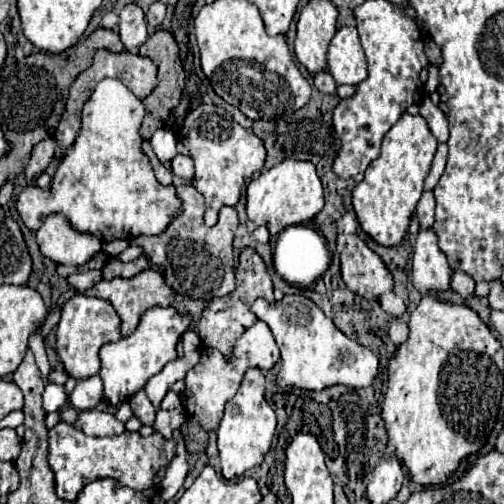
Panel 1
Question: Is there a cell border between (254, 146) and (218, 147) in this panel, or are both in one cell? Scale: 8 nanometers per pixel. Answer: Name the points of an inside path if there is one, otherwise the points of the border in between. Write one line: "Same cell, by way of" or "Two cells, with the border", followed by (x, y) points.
Same cell, by way of (235, 146)

